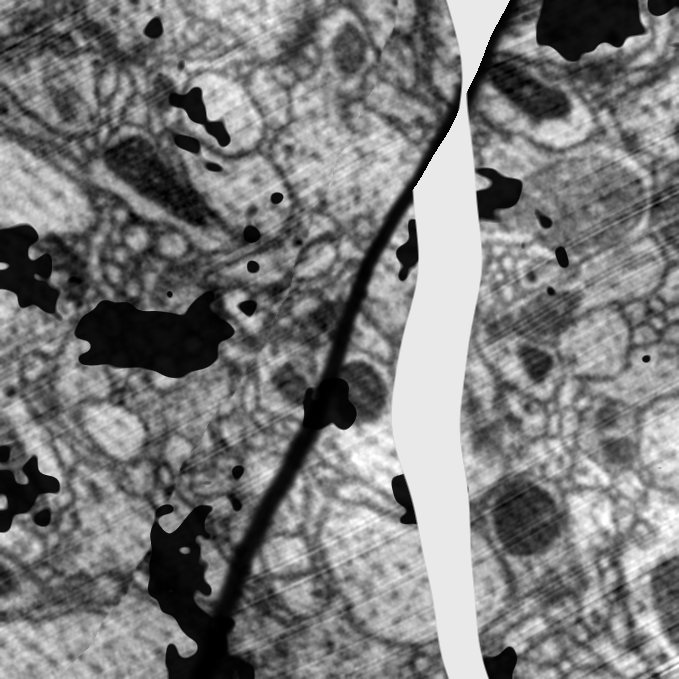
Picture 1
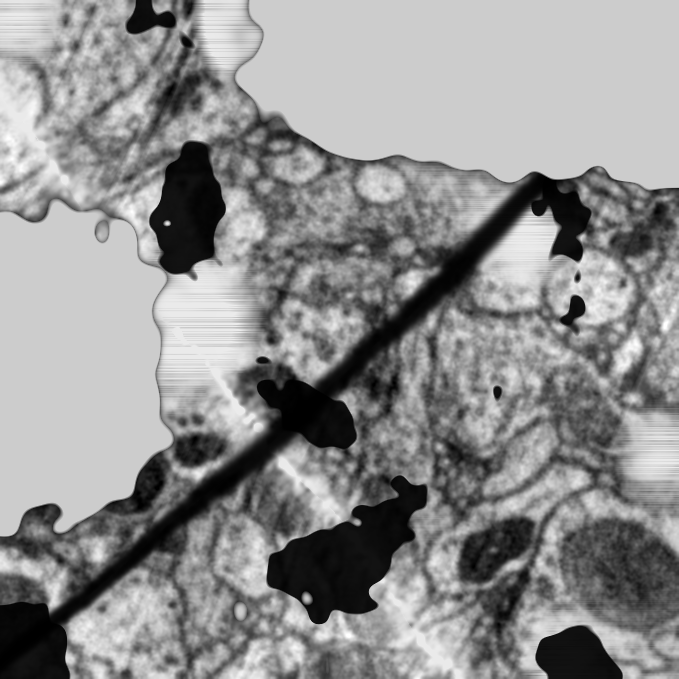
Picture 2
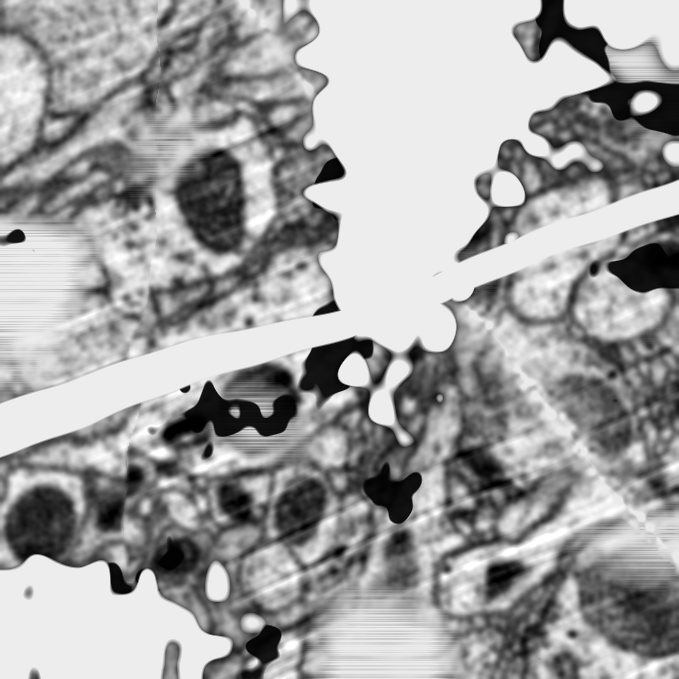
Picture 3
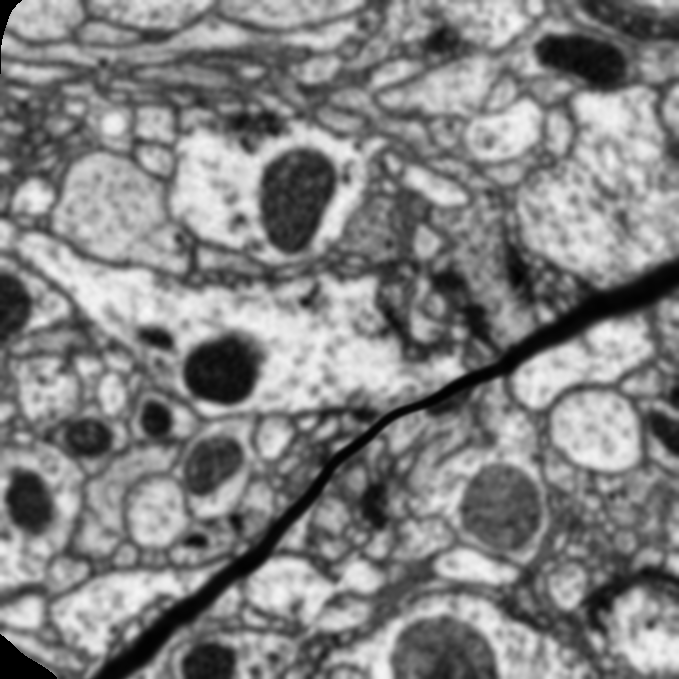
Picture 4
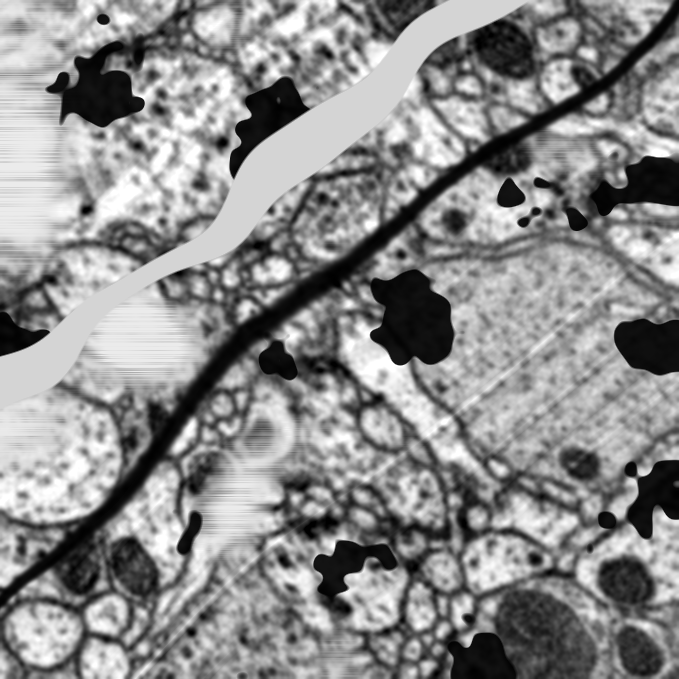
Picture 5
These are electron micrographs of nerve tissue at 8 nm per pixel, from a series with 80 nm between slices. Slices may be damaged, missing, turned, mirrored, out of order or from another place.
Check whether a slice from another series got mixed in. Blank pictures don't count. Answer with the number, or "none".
5

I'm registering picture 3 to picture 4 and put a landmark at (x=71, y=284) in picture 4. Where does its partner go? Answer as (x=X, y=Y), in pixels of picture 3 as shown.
(x=91, y=464)

